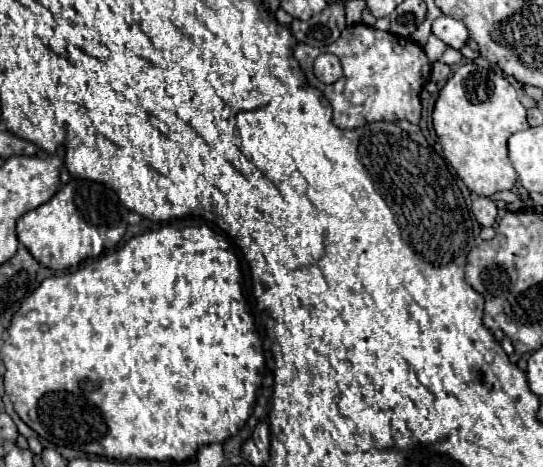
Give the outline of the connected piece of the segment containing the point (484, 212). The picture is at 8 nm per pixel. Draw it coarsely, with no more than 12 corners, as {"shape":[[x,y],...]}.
{"shape":[[484,196],[472,202],[480,226],[492,226],[498,214],[496,202]]}

